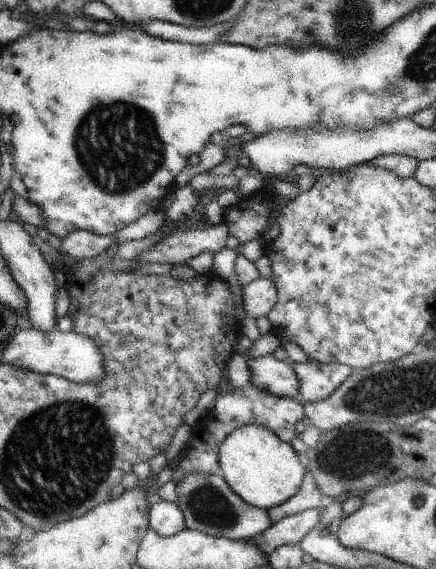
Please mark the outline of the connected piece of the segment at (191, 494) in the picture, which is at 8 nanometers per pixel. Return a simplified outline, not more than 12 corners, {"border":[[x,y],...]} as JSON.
{"border":[[219,473],[176,486],[185,528],[244,541],[271,527],[268,510]]}

